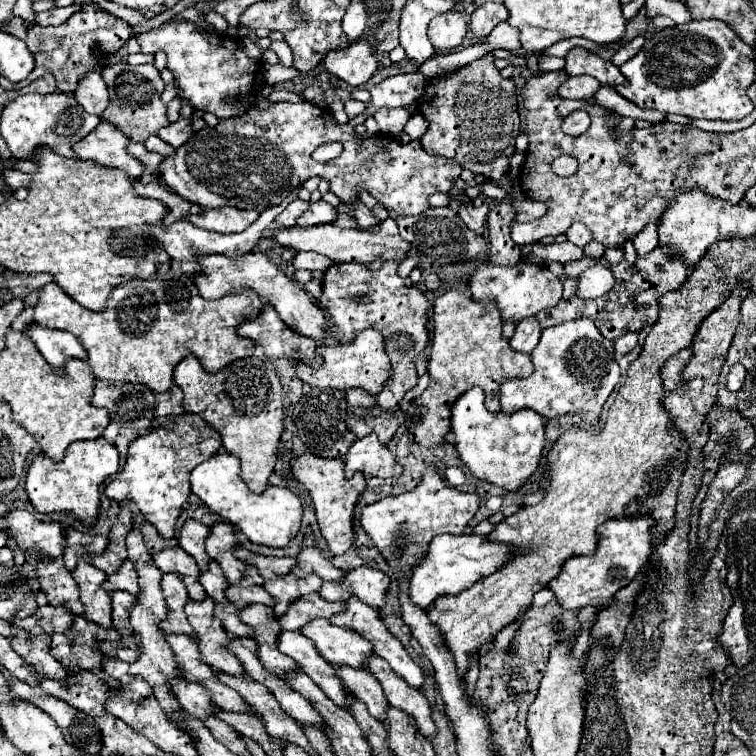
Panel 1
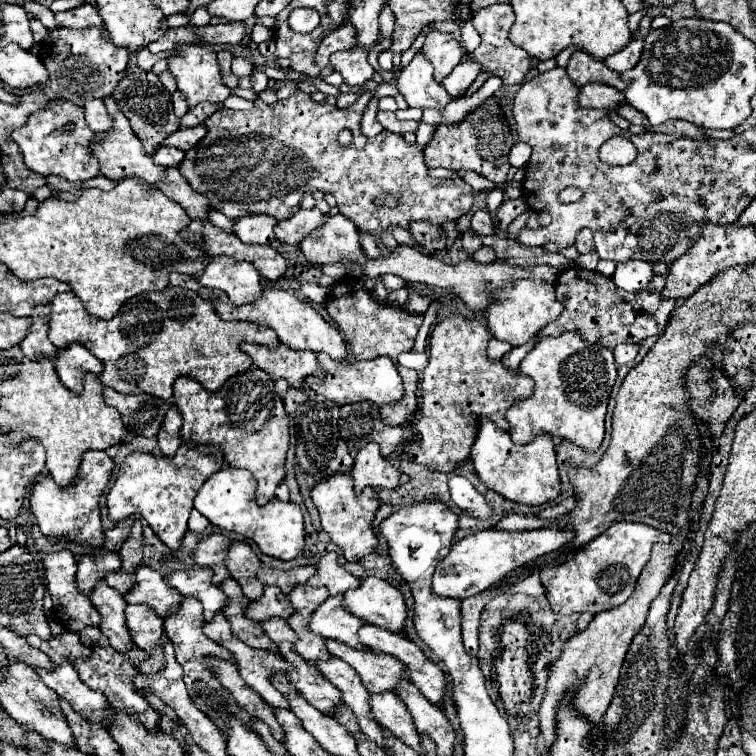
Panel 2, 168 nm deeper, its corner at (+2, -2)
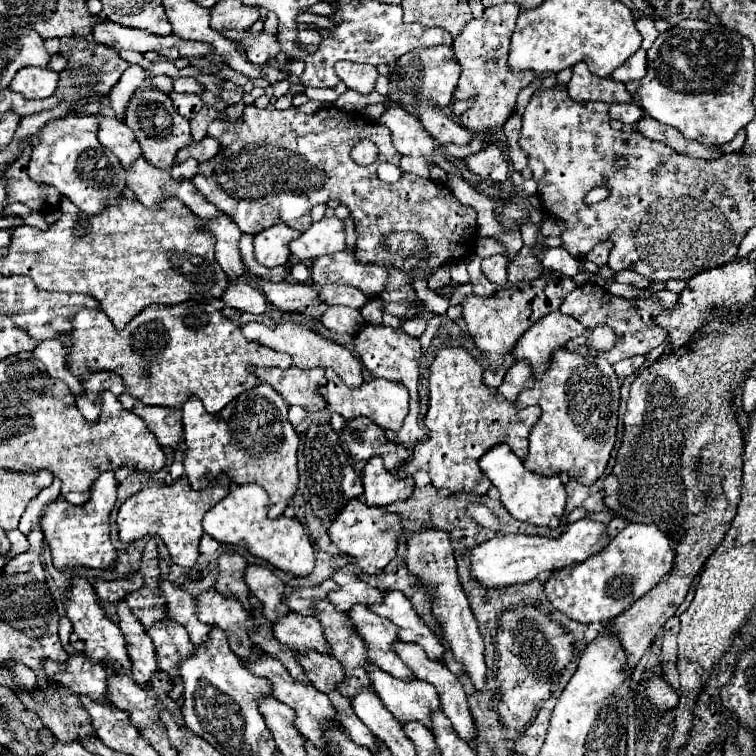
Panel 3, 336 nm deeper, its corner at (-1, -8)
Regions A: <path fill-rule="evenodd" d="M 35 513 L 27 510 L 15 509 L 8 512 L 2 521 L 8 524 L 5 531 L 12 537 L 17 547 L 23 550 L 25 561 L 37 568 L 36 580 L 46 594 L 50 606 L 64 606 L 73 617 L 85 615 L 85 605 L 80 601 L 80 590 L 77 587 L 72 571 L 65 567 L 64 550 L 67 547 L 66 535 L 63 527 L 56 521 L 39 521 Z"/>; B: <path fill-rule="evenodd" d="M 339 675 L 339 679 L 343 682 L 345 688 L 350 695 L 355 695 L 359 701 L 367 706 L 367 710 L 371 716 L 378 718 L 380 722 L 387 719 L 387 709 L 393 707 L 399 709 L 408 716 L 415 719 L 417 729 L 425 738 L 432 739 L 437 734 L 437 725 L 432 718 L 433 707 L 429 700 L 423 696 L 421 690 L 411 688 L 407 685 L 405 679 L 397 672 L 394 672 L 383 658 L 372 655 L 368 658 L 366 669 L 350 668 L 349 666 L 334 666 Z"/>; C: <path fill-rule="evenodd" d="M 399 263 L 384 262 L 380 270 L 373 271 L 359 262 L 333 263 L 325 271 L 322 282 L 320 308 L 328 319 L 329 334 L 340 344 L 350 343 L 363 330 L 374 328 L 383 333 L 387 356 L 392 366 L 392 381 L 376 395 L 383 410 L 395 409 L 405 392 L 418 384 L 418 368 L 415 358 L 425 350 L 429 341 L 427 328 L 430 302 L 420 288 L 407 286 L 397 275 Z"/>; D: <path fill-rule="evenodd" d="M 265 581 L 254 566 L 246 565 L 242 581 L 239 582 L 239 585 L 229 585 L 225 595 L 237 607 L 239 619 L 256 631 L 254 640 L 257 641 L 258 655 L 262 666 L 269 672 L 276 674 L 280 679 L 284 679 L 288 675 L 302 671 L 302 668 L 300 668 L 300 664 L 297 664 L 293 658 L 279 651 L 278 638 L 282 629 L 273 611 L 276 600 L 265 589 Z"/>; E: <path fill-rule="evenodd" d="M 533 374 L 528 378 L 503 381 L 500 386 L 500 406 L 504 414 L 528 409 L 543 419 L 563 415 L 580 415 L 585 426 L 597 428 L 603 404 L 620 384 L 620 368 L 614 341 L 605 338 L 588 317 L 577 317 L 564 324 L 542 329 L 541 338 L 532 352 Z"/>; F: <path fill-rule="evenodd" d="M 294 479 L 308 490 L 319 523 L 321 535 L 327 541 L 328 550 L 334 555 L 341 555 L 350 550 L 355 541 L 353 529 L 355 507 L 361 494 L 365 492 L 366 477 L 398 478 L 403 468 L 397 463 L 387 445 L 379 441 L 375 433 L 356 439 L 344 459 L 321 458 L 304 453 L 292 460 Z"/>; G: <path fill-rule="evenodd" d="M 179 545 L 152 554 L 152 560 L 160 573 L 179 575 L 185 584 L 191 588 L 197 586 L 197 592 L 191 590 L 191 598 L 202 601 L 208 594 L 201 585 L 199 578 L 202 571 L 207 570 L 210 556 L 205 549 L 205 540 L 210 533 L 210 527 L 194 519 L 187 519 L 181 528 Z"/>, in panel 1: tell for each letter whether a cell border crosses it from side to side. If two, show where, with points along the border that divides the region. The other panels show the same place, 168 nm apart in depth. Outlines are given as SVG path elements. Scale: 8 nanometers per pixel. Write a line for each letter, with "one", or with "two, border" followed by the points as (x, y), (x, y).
A: one
B: two, border (366, 668), (382, 687), (382, 692), (390, 706)
C: one
D: two, border (272, 607), (256, 603), (238, 609)
E: one
F: two, border (344, 459), (343, 471), (346, 477), (350, 478), (356, 472), (362, 472), (367, 476)
G: two, border (178, 547), (181, 547), (191, 555), (201, 569)

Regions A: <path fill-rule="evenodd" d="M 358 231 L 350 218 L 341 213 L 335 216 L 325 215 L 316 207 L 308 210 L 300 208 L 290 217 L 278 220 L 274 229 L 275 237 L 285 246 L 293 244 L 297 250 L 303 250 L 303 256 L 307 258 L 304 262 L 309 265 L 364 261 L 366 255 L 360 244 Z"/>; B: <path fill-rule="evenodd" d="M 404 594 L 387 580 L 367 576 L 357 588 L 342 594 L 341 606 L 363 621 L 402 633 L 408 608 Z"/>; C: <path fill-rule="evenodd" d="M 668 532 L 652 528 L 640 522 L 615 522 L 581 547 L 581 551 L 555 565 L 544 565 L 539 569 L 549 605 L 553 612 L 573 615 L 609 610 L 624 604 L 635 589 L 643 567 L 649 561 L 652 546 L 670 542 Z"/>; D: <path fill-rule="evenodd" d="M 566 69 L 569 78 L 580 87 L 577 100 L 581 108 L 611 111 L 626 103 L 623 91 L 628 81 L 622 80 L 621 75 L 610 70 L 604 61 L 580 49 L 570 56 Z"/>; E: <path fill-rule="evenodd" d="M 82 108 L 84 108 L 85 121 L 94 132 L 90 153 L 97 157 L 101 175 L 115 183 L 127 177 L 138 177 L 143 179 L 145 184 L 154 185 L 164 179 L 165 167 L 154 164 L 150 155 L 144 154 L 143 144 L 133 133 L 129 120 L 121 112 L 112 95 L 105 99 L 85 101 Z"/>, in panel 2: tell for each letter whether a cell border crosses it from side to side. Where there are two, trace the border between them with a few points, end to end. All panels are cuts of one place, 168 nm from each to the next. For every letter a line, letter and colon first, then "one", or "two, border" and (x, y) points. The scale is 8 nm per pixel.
A: two, border (325, 215), (323, 222), (308, 233), (296, 247)
B: one
C: one
D: two, border (580, 87), (588, 82), (600, 82), (622, 91)
E: two, border (104, 99), (103, 103), (109, 115), (111, 126), (105, 131), (94, 133)

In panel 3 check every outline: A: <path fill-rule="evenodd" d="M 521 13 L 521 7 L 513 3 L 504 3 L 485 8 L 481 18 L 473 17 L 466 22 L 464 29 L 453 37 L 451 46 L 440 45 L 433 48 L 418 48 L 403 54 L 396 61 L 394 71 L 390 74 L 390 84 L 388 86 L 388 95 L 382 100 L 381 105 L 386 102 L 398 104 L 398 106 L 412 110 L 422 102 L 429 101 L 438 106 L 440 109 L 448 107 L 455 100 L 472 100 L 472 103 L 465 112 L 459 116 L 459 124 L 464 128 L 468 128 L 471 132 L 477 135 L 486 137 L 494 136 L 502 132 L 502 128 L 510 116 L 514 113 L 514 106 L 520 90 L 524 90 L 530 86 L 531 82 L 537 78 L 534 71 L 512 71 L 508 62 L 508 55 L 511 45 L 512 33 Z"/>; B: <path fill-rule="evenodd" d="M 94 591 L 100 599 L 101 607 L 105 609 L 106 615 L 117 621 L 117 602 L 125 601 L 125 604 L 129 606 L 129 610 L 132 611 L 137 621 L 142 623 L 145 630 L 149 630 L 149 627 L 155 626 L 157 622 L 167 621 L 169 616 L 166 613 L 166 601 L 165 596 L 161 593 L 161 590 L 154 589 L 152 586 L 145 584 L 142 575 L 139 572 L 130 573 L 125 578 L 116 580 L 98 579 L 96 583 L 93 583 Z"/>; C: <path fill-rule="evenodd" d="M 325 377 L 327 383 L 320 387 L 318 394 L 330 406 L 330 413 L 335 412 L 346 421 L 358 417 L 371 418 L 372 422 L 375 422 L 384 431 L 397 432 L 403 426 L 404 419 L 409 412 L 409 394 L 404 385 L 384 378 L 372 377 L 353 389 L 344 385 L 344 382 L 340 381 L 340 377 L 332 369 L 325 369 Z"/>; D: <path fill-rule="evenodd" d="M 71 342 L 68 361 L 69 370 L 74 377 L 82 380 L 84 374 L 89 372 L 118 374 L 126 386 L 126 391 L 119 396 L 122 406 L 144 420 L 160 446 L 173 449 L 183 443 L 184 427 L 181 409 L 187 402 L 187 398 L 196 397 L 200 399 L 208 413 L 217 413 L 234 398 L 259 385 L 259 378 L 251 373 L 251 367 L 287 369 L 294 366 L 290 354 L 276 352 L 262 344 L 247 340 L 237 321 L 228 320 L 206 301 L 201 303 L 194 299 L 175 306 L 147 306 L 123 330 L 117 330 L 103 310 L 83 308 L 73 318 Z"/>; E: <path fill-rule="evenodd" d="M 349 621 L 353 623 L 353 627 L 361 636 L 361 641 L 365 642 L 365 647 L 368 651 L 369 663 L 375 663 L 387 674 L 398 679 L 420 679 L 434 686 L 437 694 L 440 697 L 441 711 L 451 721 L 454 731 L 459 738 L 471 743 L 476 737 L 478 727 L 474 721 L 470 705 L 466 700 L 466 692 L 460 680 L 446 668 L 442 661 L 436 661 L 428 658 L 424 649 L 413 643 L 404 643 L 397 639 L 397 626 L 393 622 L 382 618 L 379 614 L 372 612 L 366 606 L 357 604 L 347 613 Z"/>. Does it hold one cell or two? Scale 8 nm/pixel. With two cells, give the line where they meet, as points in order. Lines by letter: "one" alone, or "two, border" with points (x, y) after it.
A: two, border (451, 46), (453, 57), (460, 68), (459, 76), (452, 92), (453, 95)
B: two, border (144, 583), (139, 589), (132, 590), (125, 597), (125, 600)
C: one
D: two, border (126, 391), (147, 405), (162, 405), (180, 409)
E: two, border (398, 640), (392, 648), (417, 678)

